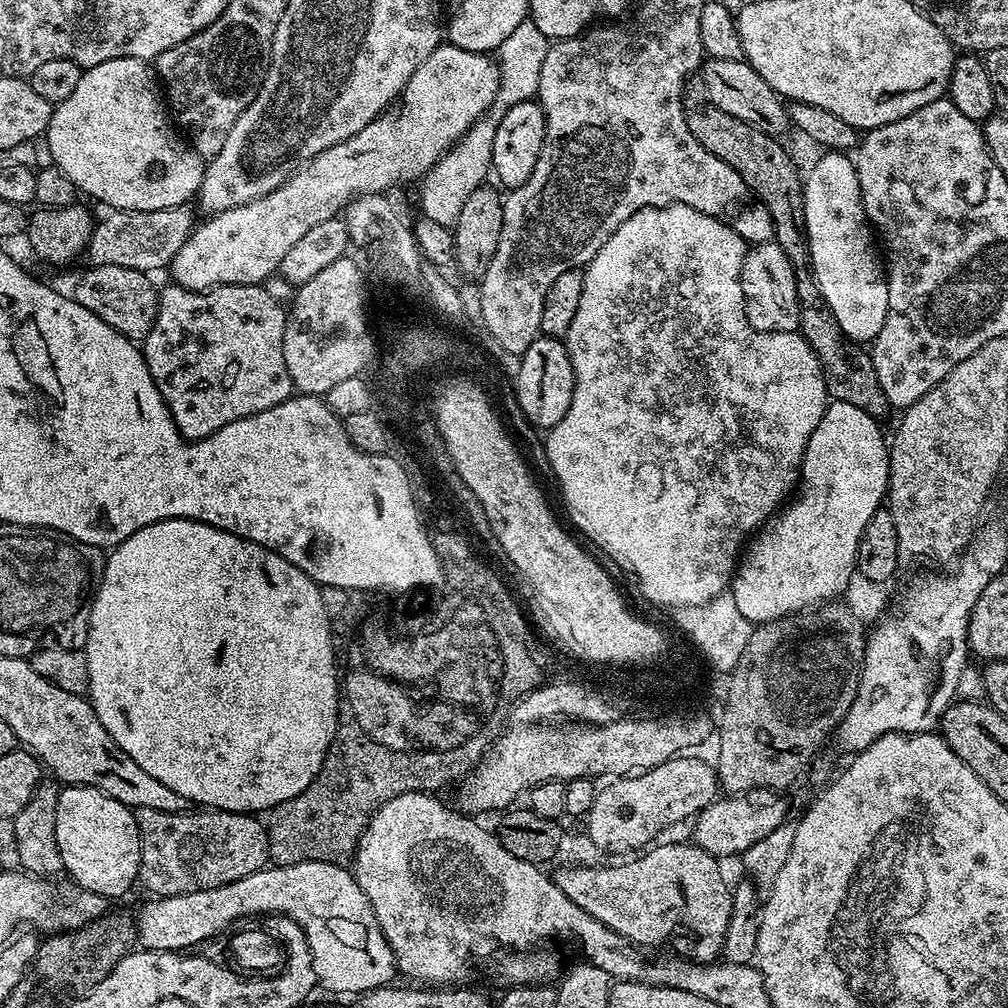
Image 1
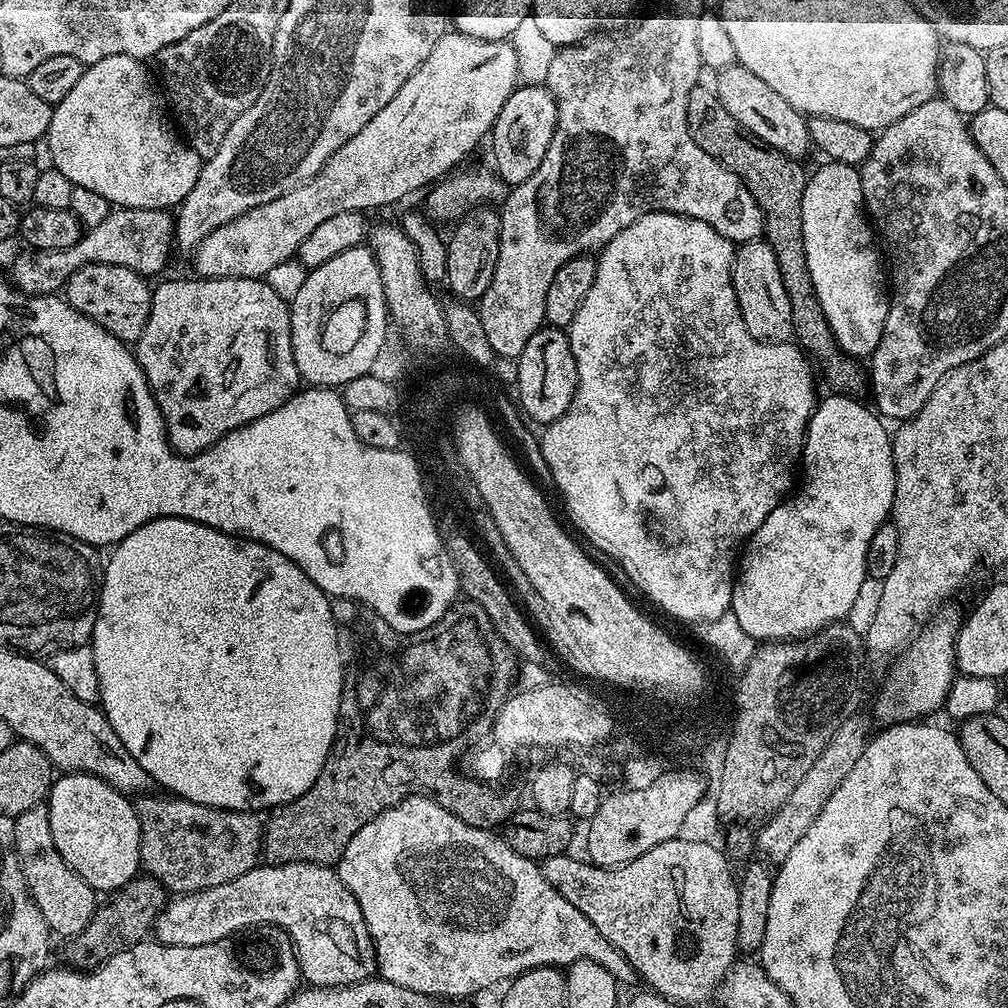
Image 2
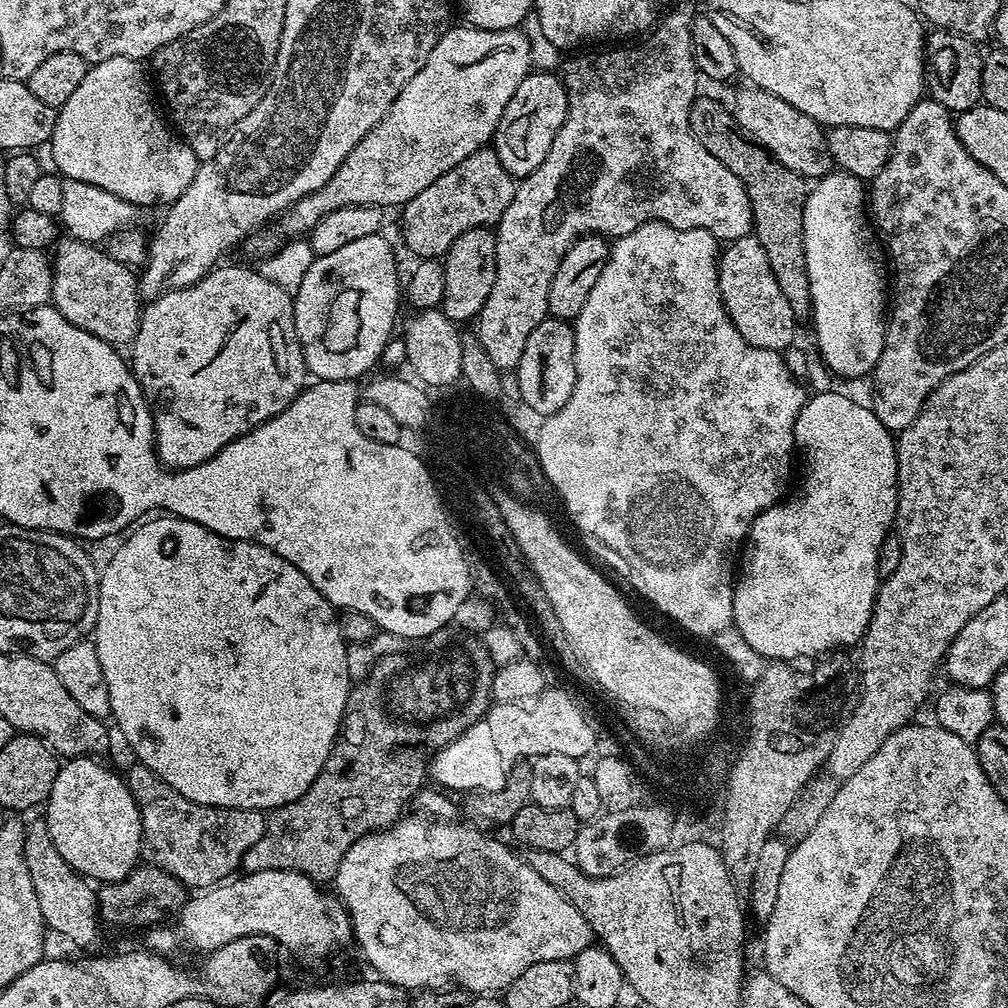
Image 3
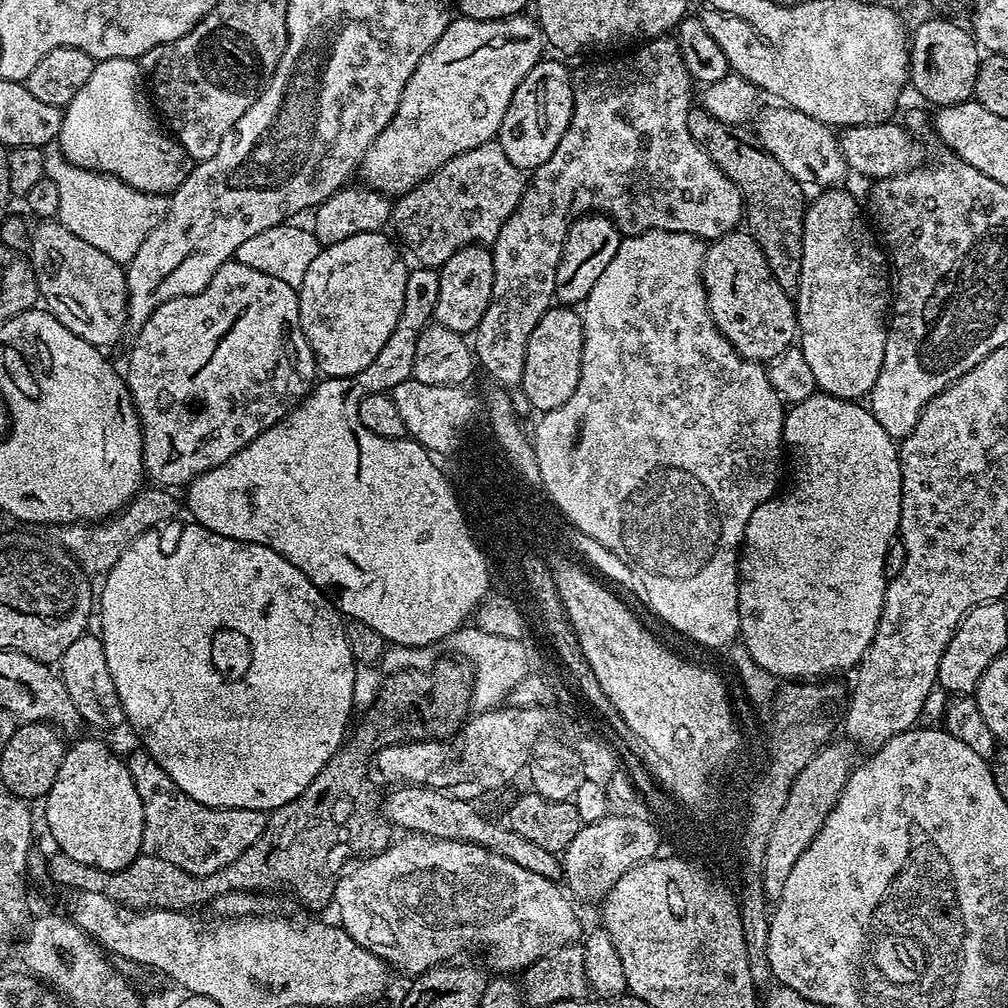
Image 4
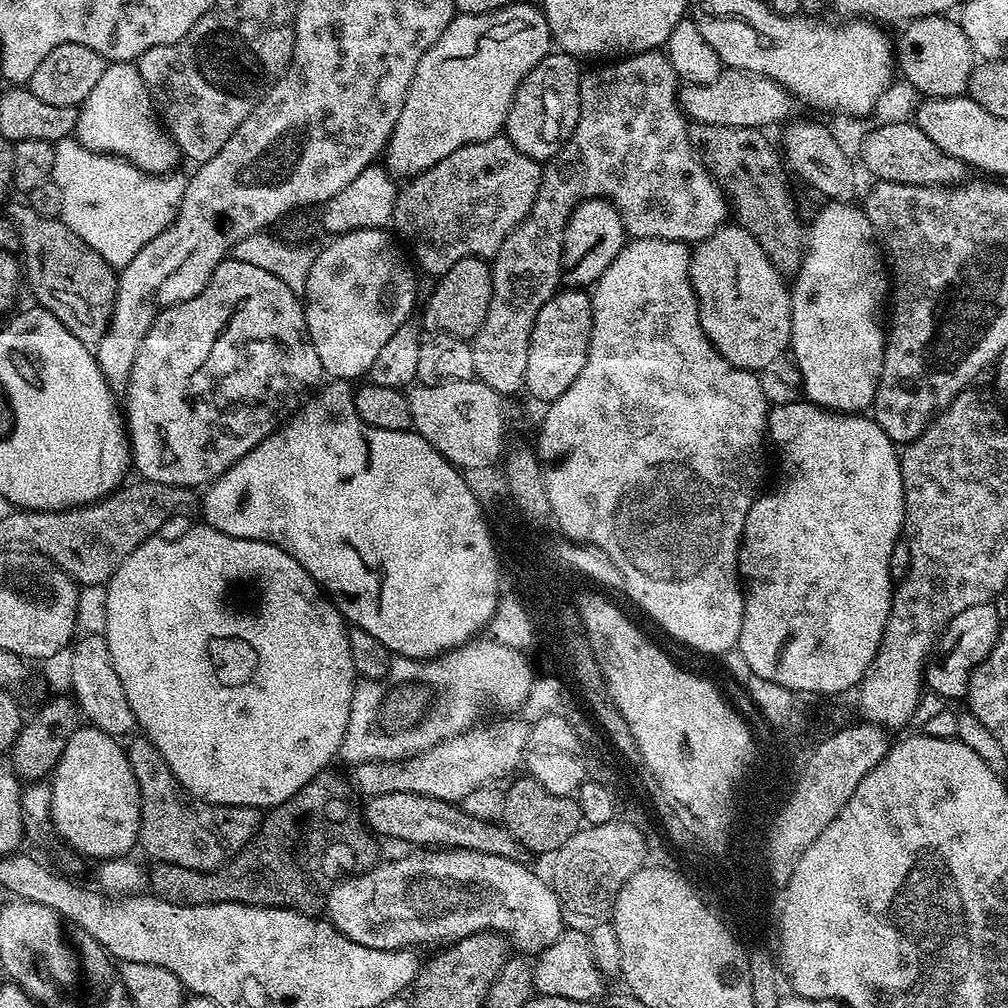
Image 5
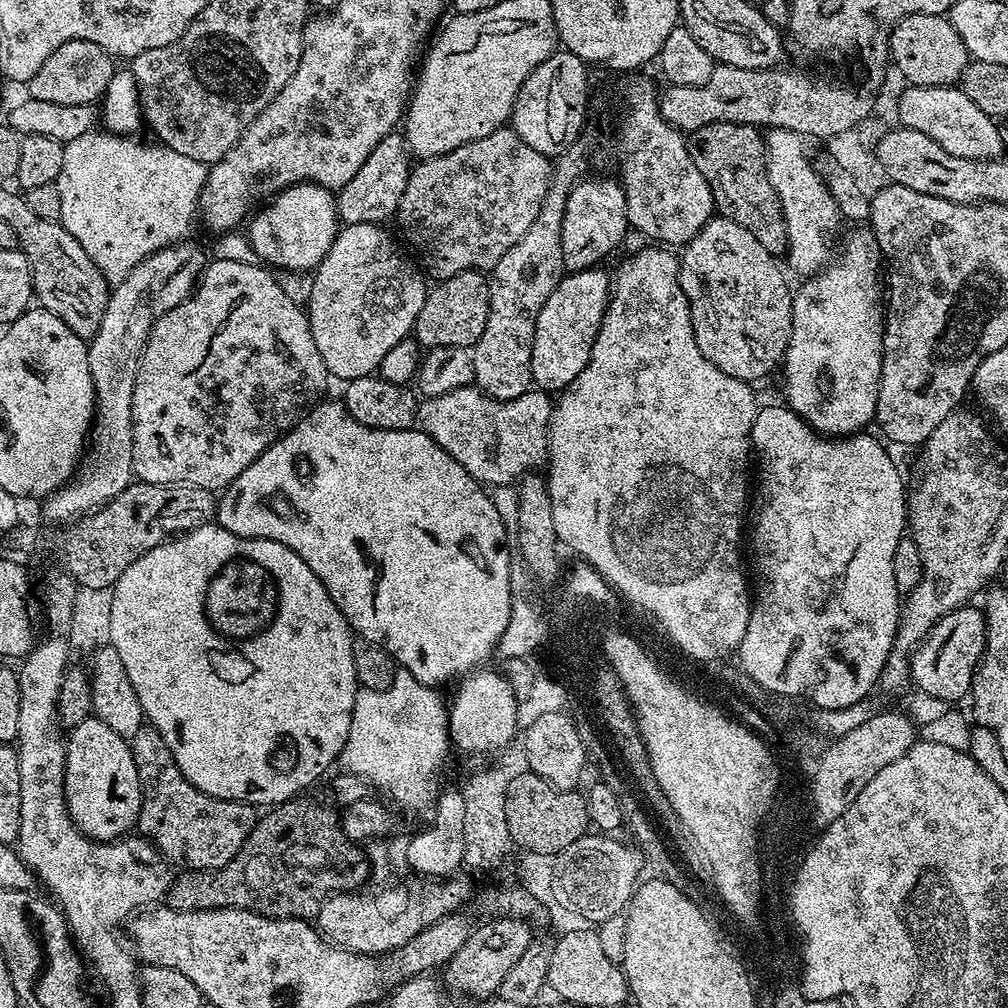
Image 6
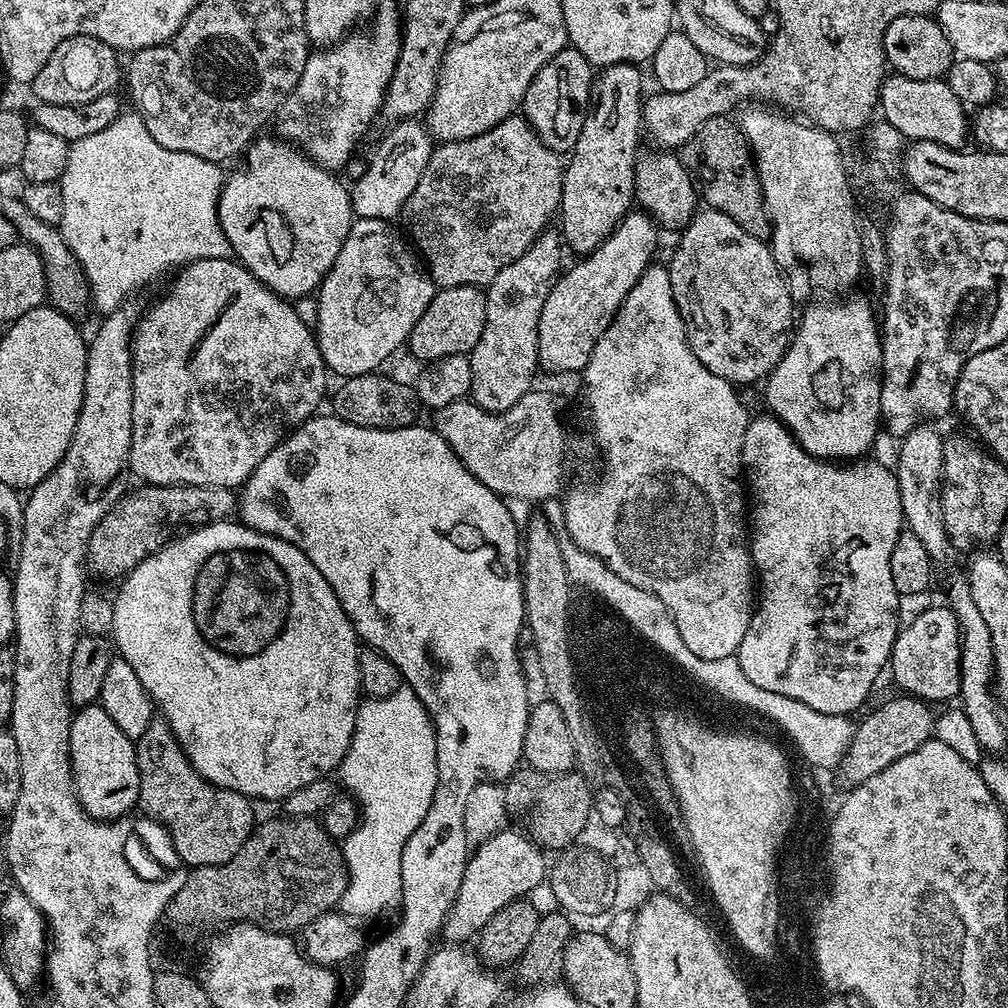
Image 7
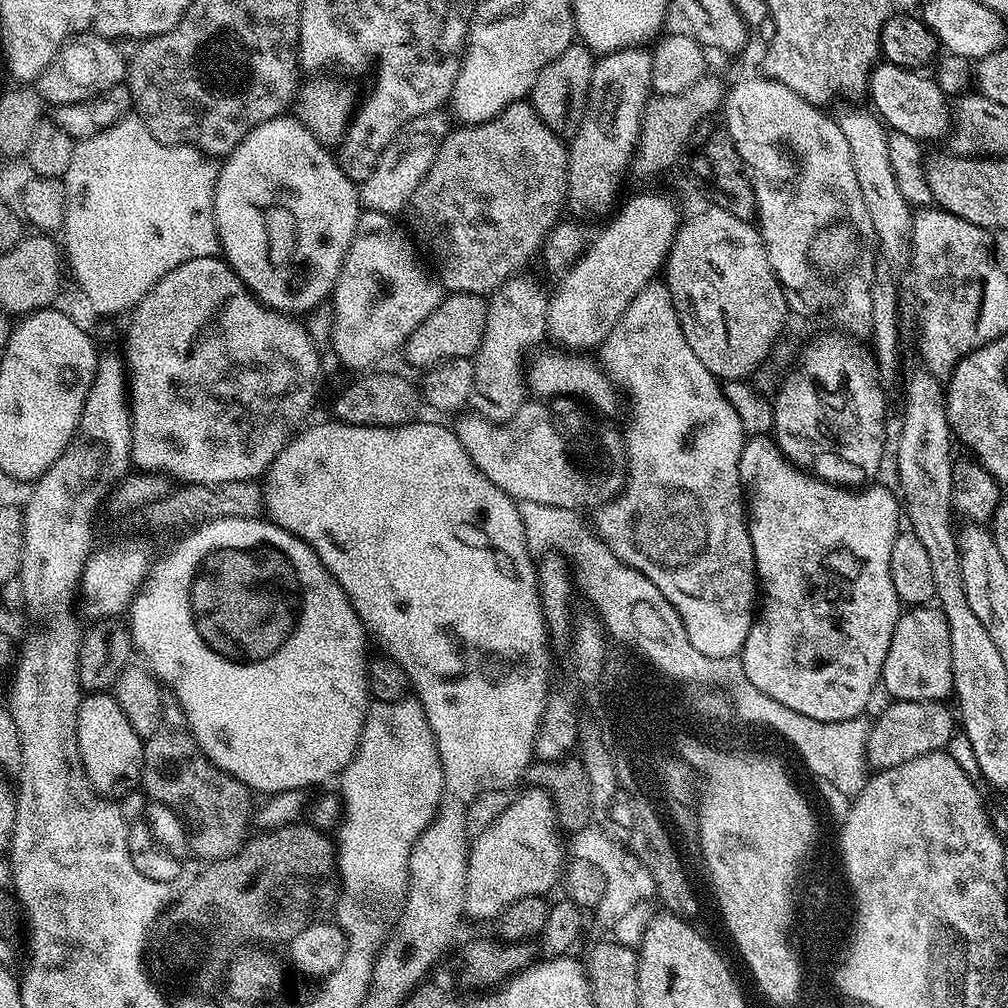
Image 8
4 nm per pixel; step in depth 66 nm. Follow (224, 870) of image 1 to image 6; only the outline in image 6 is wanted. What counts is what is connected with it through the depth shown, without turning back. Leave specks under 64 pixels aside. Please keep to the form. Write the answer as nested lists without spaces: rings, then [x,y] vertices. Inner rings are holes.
[[[140,728],[130,743],[140,779],[138,832],[166,859],[185,864],[185,869],[211,870],[227,866],[244,849],[248,835],[256,829],[257,809],[241,800],[214,798],[193,786],[174,762],[170,746],[162,742],[162,734],[158,734],[156,728]]]

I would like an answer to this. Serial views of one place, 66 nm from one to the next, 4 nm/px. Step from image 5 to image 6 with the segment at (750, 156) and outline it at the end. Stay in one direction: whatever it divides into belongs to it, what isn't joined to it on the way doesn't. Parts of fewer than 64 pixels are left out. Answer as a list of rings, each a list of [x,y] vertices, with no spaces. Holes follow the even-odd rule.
[[[714,122],[702,126],[698,130],[687,133],[690,158],[694,158],[694,166],[698,166],[702,178],[712,191],[716,203],[715,211],[721,216],[728,216],[738,226],[750,230],[770,254],[780,258],[788,251],[788,227],[782,214],[782,202],[778,202],[778,194],[774,194],[774,186],[770,186],[770,178],[766,172],[766,158],[764,157],[764,136],[761,129],[752,124],[735,124],[734,122]]]

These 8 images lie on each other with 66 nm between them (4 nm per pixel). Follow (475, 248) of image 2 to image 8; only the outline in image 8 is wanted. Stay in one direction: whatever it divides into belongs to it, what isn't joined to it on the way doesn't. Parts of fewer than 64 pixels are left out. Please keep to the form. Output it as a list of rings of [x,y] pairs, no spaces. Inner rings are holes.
[[[454,292],[443,297],[437,309],[412,334],[402,347],[402,354],[419,370],[433,368],[450,358],[475,357],[486,330],[488,300],[483,296]]]

